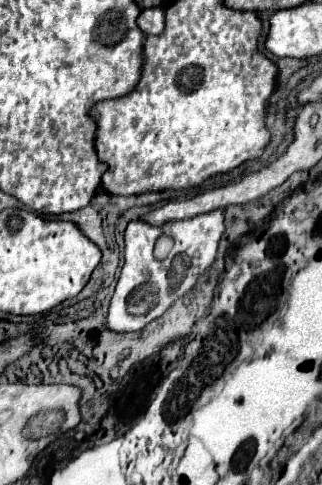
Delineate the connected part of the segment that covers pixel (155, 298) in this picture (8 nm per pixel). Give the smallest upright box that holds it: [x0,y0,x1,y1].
[104,209,224,333]

